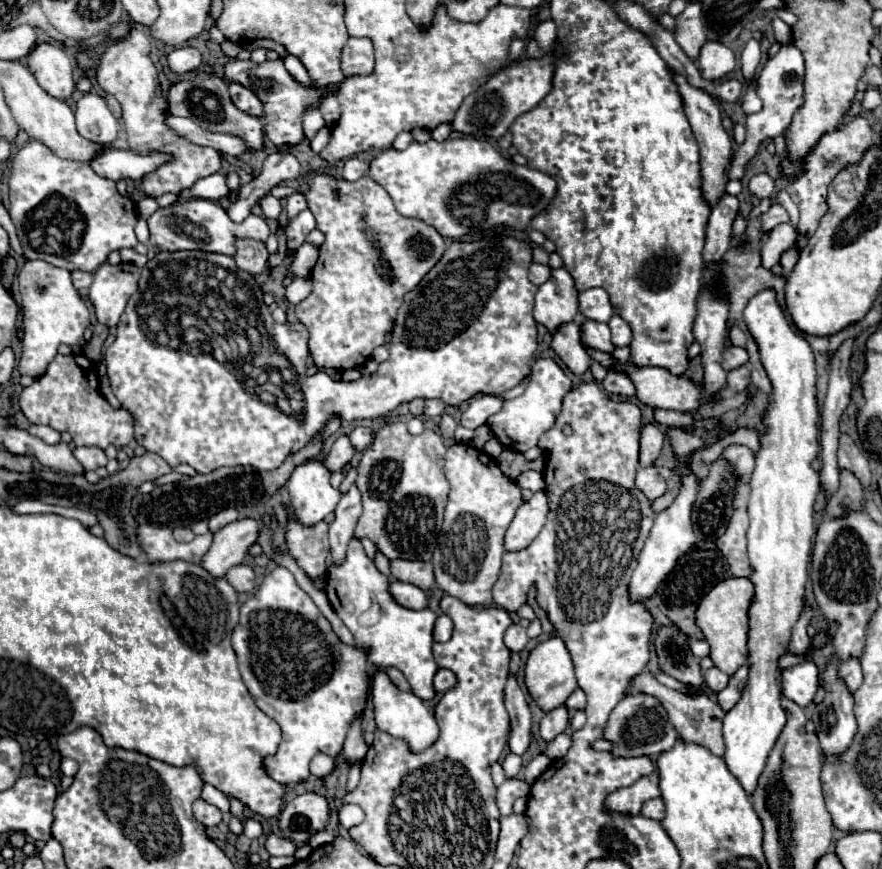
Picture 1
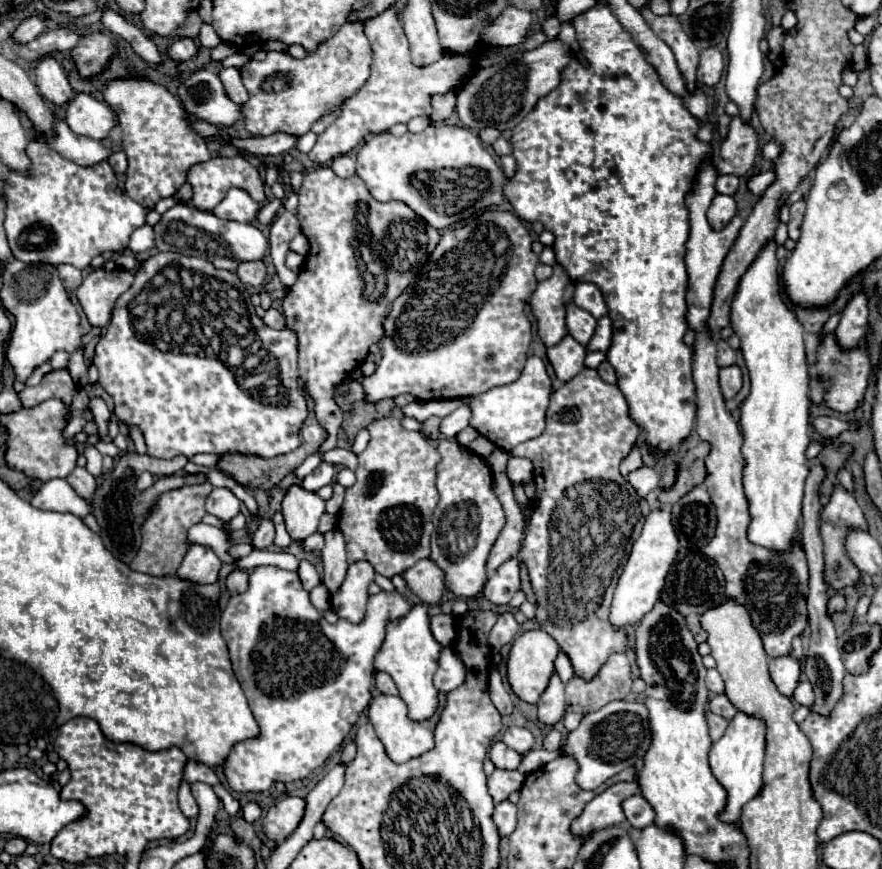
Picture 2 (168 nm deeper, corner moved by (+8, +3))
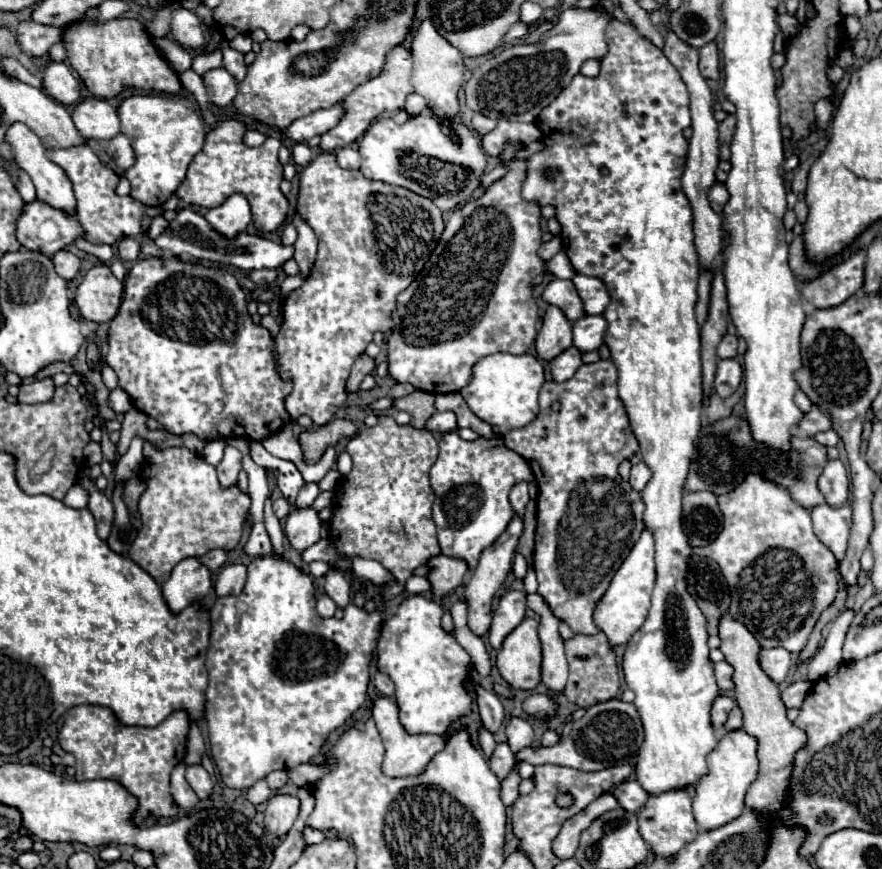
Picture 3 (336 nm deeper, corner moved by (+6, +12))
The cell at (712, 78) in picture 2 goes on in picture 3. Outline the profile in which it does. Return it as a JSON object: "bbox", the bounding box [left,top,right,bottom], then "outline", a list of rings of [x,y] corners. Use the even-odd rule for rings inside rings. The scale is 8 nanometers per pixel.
{"bbox":[699,42,719,80],"outline":[[[709,42],[703,48],[699,48],[699,58],[701,58],[699,68],[701,68],[703,78],[717,80],[719,78],[719,50],[717,50],[717,44]]]}

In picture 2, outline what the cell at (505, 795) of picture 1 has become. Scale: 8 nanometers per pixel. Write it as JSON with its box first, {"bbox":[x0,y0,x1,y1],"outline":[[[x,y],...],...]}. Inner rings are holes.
{"bbox":[489,769,525,803],"outline":[[[495,769],[493,775],[489,777],[489,793],[495,803],[505,801],[513,791],[519,791],[523,785],[525,777],[519,771],[503,771]]]}

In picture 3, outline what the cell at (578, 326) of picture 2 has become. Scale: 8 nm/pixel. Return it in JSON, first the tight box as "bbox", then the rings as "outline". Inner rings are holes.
{"bbox":[543,278,583,322],"outline":[[[553,278],[545,292],[543,292],[543,300],[547,304],[553,304],[557,306],[571,322],[579,320],[583,314],[583,304],[581,304],[581,298],[579,294],[575,292],[575,286],[571,280],[559,280],[559,278]]]}

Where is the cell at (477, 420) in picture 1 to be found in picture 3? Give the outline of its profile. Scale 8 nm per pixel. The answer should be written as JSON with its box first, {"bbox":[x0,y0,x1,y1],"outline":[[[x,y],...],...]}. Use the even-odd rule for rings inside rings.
{"bbox":[425,412,457,432],"outline":[[[435,412],[435,414],[427,420],[425,428],[427,428],[429,432],[451,432],[451,430],[457,428],[455,414],[453,414],[453,412]]]}

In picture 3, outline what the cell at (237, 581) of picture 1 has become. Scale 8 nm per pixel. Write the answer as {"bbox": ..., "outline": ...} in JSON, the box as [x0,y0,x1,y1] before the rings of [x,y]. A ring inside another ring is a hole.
{"bbox":[215,564,247,596],"outline":[[[225,564],[215,582],[217,596],[237,596],[247,580],[247,568],[243,564]]]}

